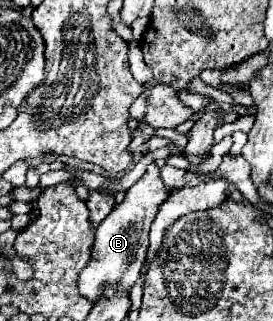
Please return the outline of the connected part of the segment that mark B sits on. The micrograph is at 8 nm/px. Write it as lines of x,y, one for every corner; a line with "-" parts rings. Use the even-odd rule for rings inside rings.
149,164
147,166
147,172
143,174
143,178
139,182
135,182
127,192
125,192
125,200
121,204
115,204
115,208
111,210
111,214
101,222
101,226
97,228
97,234
95,234
95,242
91,246
91,256
89,256
89,262
87,266
79,272
79,280
77,280
77,288
79,288
79,294
85,296
89,302
99,302
103,298
103,292
107,288
115,288
117,292
127,292
135,286
137,278
139,278
139,272
141,272
141,266
145,262
145,250
149,246
149,226
151,222
155,220
155,214
159,210
159,206
167,200
169,192
165,188
165,184
161,182
159,178
159,168
155,164

